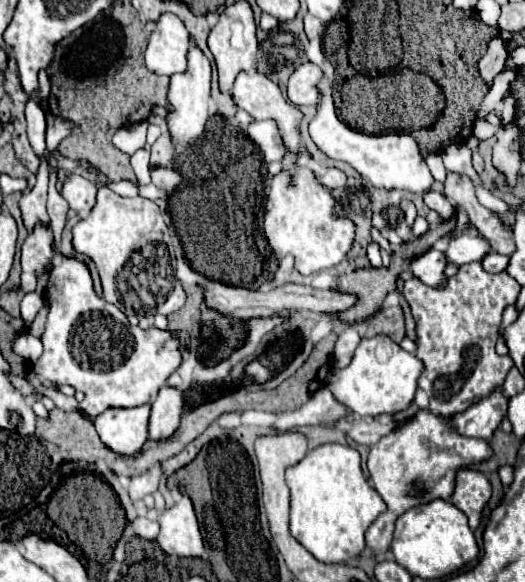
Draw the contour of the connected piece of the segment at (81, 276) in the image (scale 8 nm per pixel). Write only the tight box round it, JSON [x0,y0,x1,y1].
[33,257,181,423]

